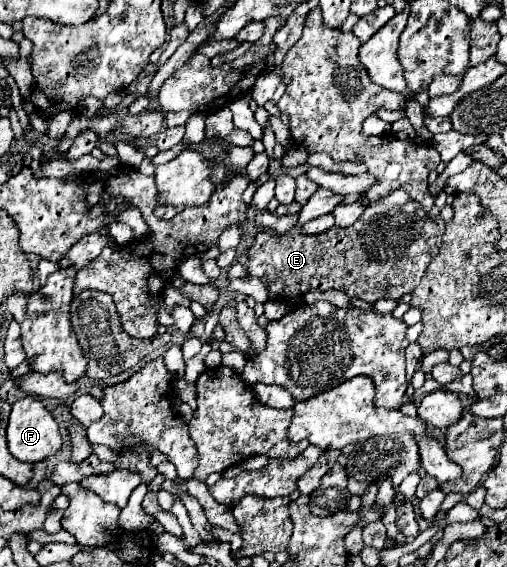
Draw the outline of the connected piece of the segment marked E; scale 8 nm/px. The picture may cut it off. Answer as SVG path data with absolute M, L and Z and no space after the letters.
M393 190L389 196L369 204L363 216L347 228L333 226L327 232L307 236L301 232L287 232L275 234L271 230L259 232L255 236L255 244L249 250L249 274L267 282L271 300L273 298L287 298L287 296L301 296L309 290L343 290L349 298L361 298L365 302L377 302L379 298L393 298L399 300L403 294L413 292L429 262L439 254L441 238L445 232L445 222L441 218L431 218L419 202L411 200L405 190Z

